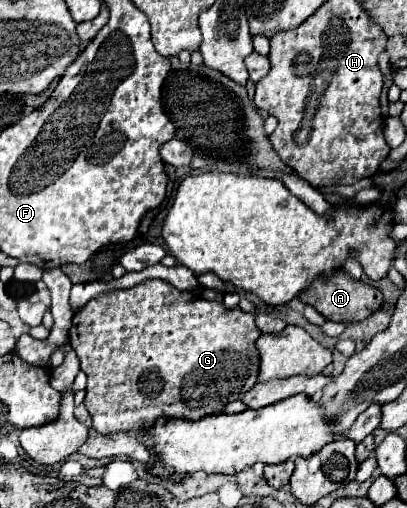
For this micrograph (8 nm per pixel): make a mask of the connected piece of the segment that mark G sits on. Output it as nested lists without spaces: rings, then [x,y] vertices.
[[[158,278],[146,280],[146,282],[136,284],[134,288],[128,288],[128,290],[118,290],[118,292],[114,290],[114,292],[108,292],[108,294],[100,294],[98,298],[90,300],[82,310],[78,310],[74,314],[72,328],[70,328],[70,344],[72,344],[72,348],[76,350],[76,354],[80,358],[80,368],[88,376],[84,406],[90,412],[94,430],[98,430],[102,434],[118,434],[118,432],[124,432],[124,434],[146,434],[146,430],[152,428],[154,422],[158,418],[162,418],[162,416],[164,418],[182,418],[182,420],[200,420],[204,416],[220,412],[224,404],[238,400],[246,390],[250,390],[256,384],[258,352],[254,348],[254,342],[256,342],[256,338],[260,334],[262,332],[254,324],[254,314],[246,314],[240,308],[228,310],[224,304],[208,302],[208,300],[204,300],[198,294],[180,292],[170,282],[164,282],[164,280],[158,280]]]

